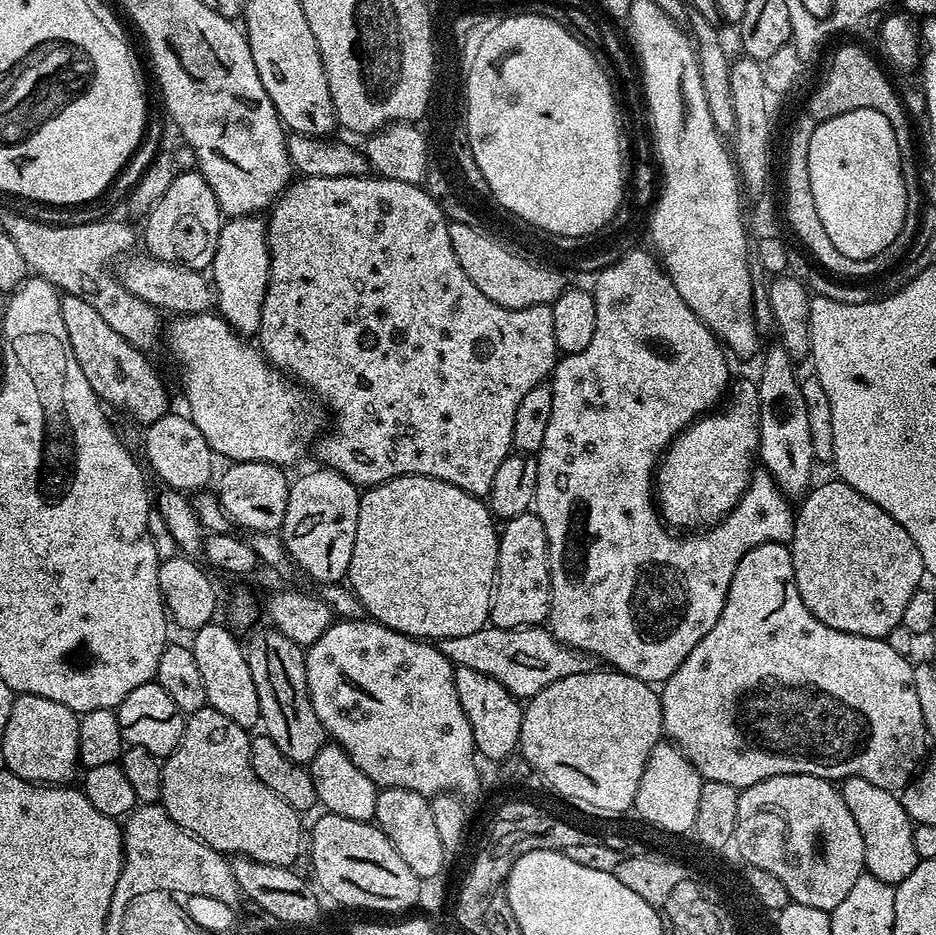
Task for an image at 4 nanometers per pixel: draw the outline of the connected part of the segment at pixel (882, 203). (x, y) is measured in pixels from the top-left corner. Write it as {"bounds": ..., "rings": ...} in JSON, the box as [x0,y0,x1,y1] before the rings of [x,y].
{"bounds":[810,112,908,259],"rings":[[[852,112],[851,114],[841,114],[840,120],[826,122],[816,141],[810,146],[810,194],[813,195],[815,209],[822,220],[823,229],[827,231],[827,236],[834,242],[834,245],[841,254],[848,258],[868,259],[873,258],[880,250],[885,250],[886,246],[897,238],[902,230],[903,220],[908,213],[908,191],[904,185],[904,167],[900,165],[900,152],[896,148],[896,140],[892,140],[892,128],[888,128],[888,120],[884,116],[879,116],[877,112]]]}

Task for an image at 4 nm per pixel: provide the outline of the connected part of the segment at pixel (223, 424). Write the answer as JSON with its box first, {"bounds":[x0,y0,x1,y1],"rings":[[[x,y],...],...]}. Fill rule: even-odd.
{"bounds":[168,311,321,466],"rings":[[[215,311],[180,314],[169,320],[172,321],[168,324],[168,348],[180,363],[184,396],[188,399],[187,415],[194,426],[202,430],[202,438],[206,438],[217,457],[225,456],[228,462],[261,460],[267,464],[289,466],[299,458],[302,450],[307,446],[309,449],[321,431],[321,409],[299,383],[277,372],[255,343],[235,332]]]}

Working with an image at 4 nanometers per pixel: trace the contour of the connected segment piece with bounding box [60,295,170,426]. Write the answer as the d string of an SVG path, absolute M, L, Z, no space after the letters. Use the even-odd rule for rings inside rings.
M65 295L60 301L60 309L74 358L78 358L82 374L86 374L86 382L90 382L92 389L109 409L117 408L133 416L140 426L153 424L158 422L158 418L169 415L168 392L155 366L144 357L147 355L141 349L126 342L118 330L110 330L102 314L82 298Z

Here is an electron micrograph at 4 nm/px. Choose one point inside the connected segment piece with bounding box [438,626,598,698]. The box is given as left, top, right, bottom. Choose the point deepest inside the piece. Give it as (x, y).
(525, 660)

